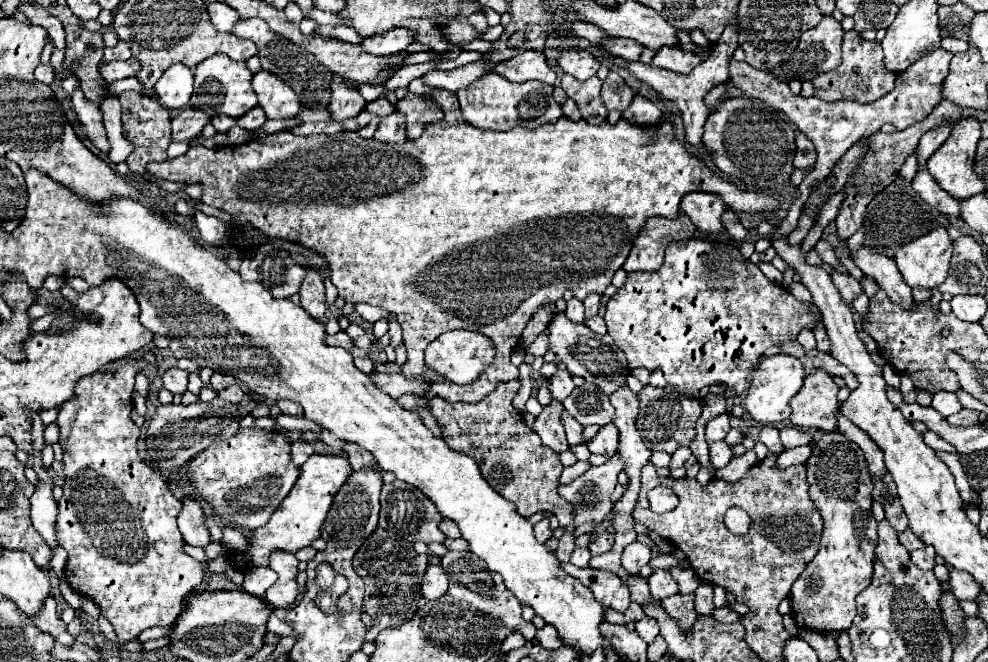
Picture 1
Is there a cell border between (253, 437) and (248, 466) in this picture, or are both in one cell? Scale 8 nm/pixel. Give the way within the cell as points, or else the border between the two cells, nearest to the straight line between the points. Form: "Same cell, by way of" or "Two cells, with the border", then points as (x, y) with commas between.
Same cell, by way of (250, 452)

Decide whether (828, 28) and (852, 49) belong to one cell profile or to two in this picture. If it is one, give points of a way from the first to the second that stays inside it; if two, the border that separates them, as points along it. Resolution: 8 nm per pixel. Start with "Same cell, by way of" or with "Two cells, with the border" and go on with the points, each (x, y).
Two cells, with the border (812, 81), (820, 73), (830, 72), (841, 65), (844, 33)

